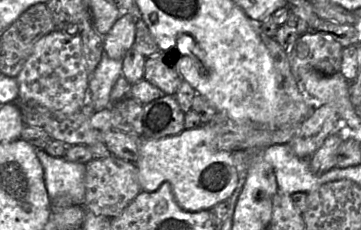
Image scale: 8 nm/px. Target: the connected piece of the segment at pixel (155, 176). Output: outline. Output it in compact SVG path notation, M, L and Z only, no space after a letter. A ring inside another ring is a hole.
M207 125L195 129L184 129L181 133L160 139L140 138L139 157L134 163L138 170L142 191L156 191L164 182L169 182L176 203L185 211L210 210L233 194L238 184L237 168L231 152L219 150L215 146L215 133Z

